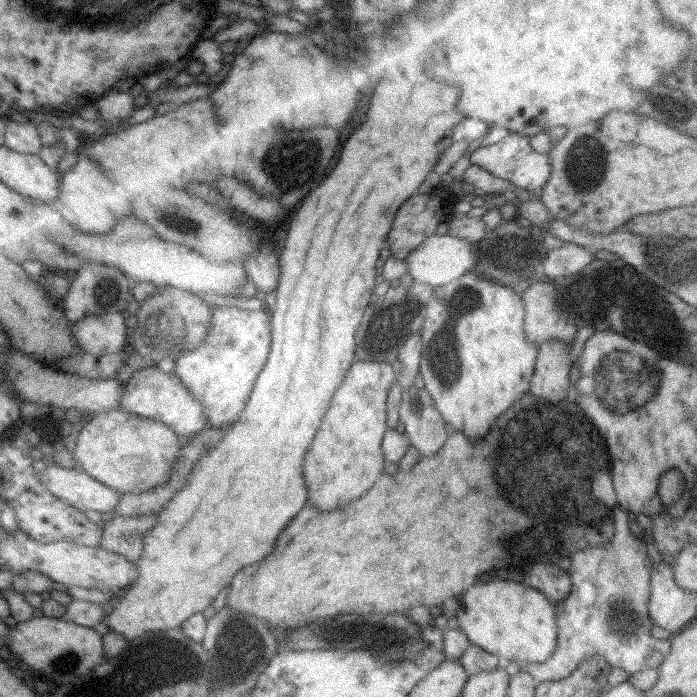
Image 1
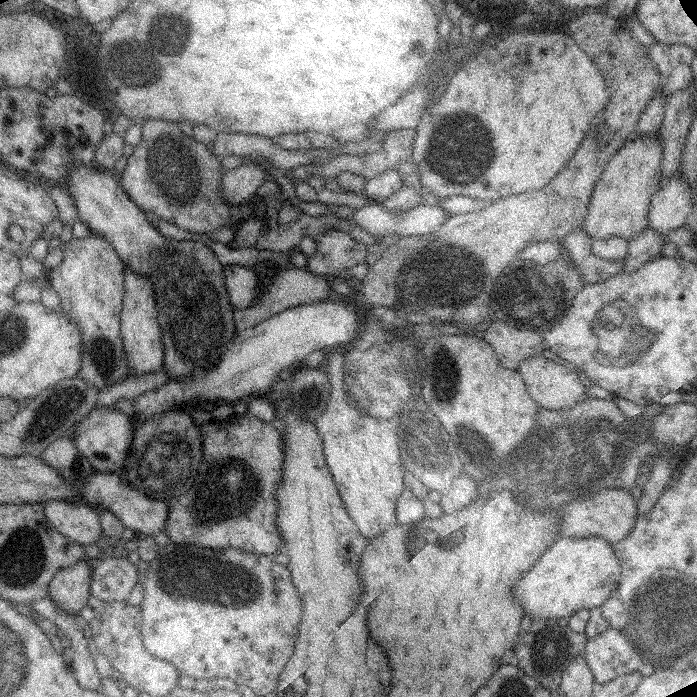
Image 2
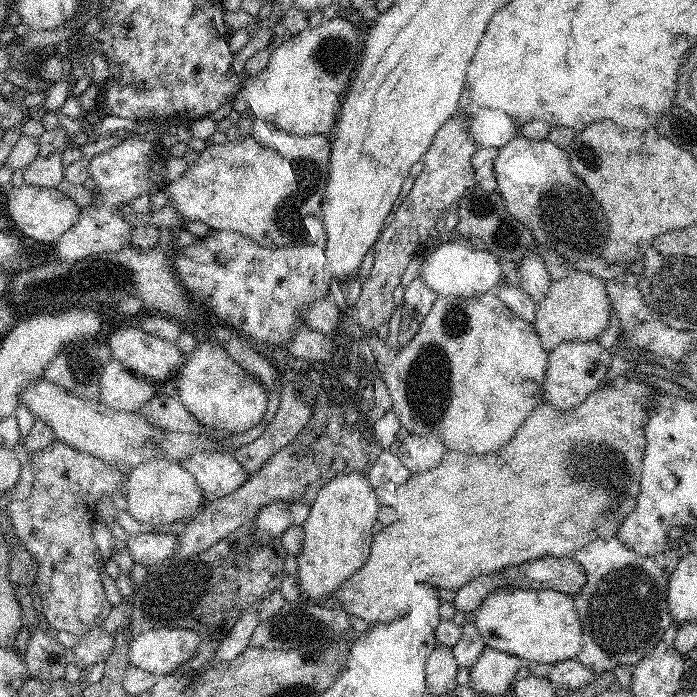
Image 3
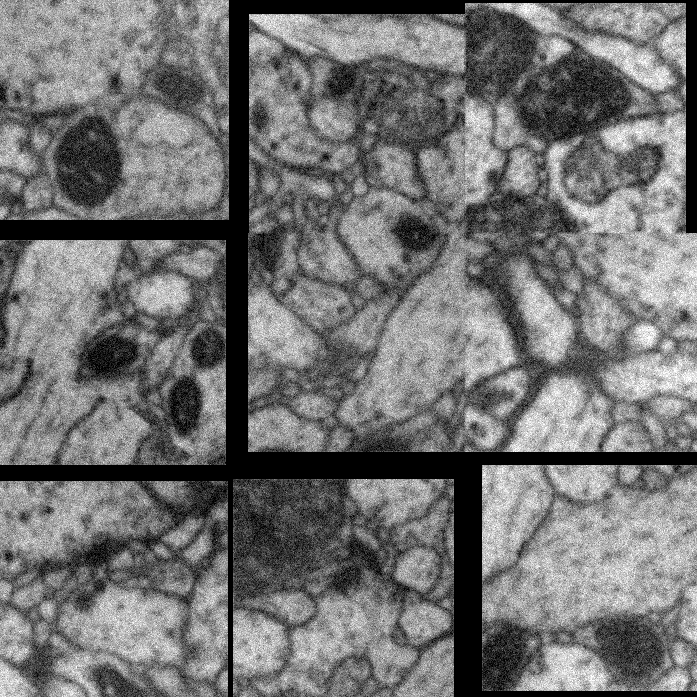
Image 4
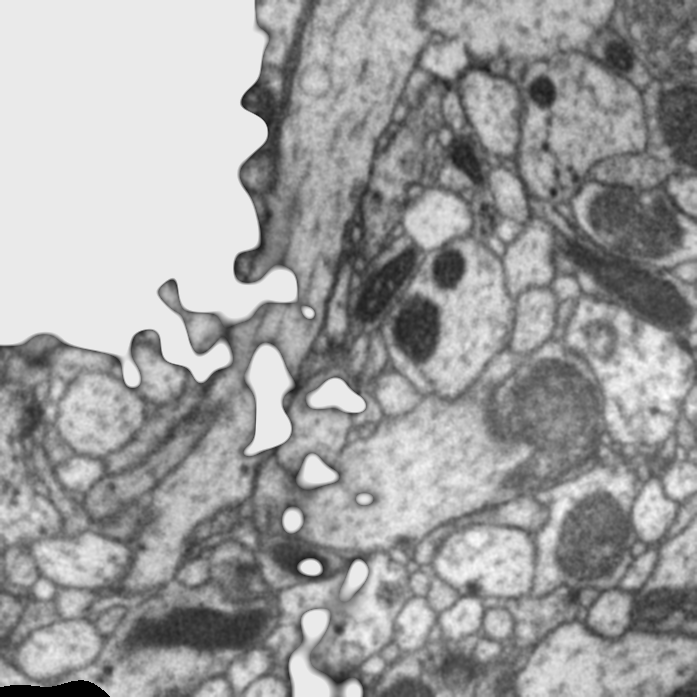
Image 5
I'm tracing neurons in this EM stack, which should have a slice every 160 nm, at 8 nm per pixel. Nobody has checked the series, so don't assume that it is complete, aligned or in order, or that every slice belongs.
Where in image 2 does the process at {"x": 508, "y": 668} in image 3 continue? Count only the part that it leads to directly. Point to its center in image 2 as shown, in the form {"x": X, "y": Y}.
{"x": 608, "y": 655}

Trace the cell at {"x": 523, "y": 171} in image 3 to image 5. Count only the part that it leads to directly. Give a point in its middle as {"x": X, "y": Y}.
{"x": 494, "y": 109}

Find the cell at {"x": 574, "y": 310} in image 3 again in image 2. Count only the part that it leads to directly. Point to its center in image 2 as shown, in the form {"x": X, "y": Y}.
{"x": 513, "y": 345}

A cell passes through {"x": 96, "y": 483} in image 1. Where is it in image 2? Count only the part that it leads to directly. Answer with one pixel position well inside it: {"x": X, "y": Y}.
{"x": 117, "y": 631}

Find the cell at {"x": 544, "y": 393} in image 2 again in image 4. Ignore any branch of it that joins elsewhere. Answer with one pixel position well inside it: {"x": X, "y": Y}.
{"x": 518, "y": 178}

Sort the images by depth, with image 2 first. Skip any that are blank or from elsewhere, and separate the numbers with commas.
2, 4, 1, 5, 3

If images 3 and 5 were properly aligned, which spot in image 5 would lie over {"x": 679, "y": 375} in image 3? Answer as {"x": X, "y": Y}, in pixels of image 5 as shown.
{"x": 632, "y": 308}

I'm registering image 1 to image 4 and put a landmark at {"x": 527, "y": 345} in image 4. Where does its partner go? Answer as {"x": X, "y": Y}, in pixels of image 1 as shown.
{"x": 338, "y": 120}

